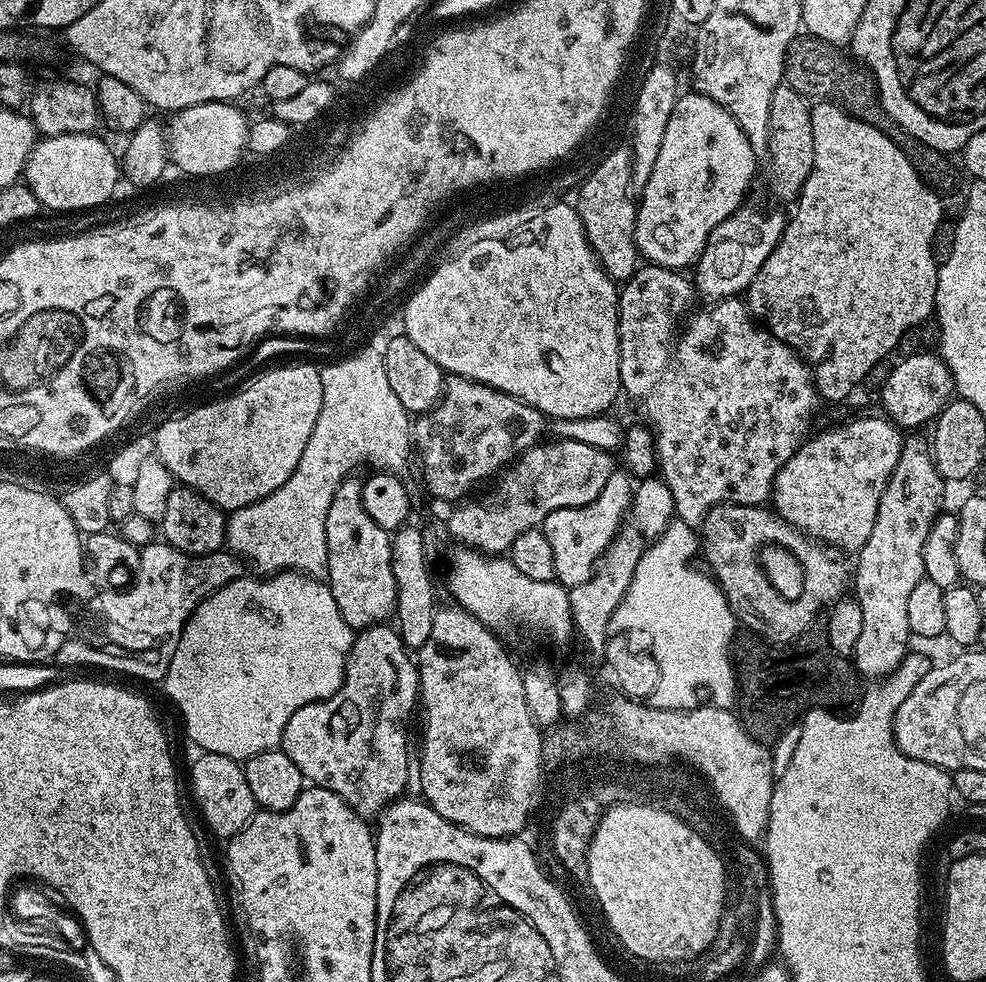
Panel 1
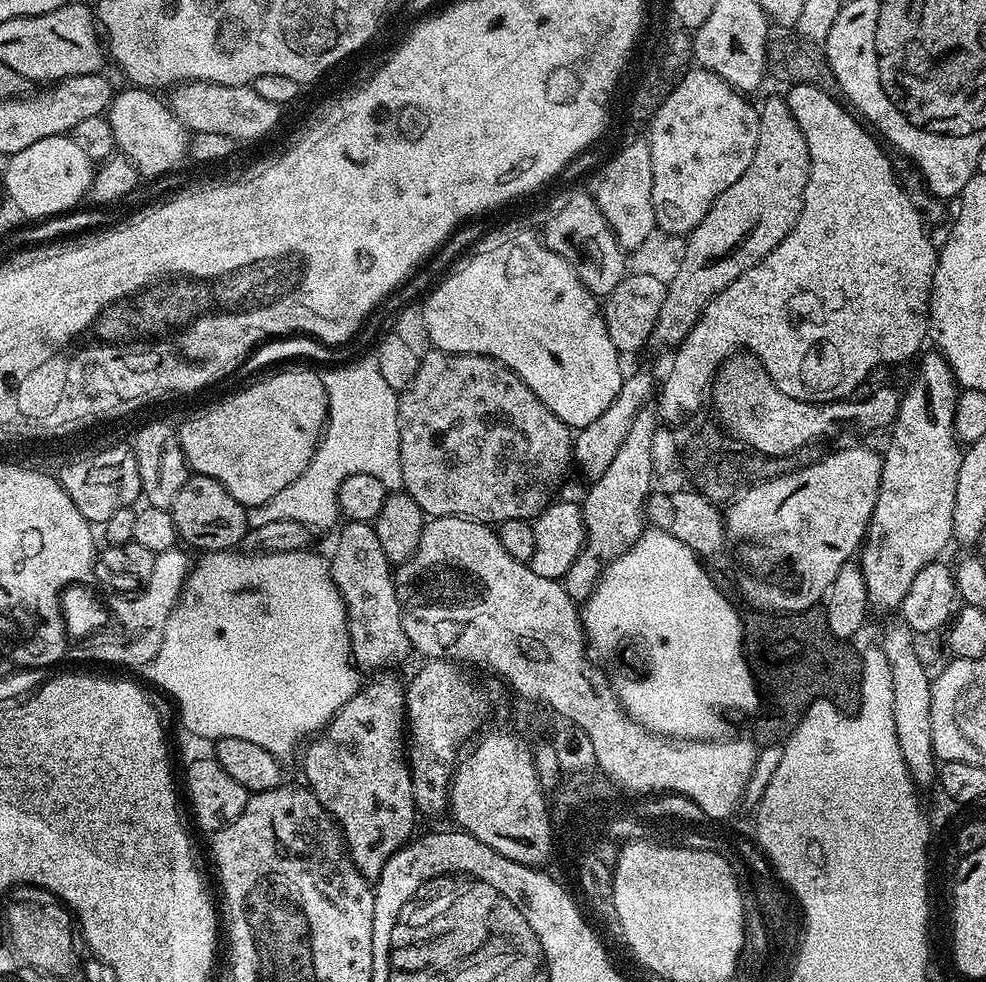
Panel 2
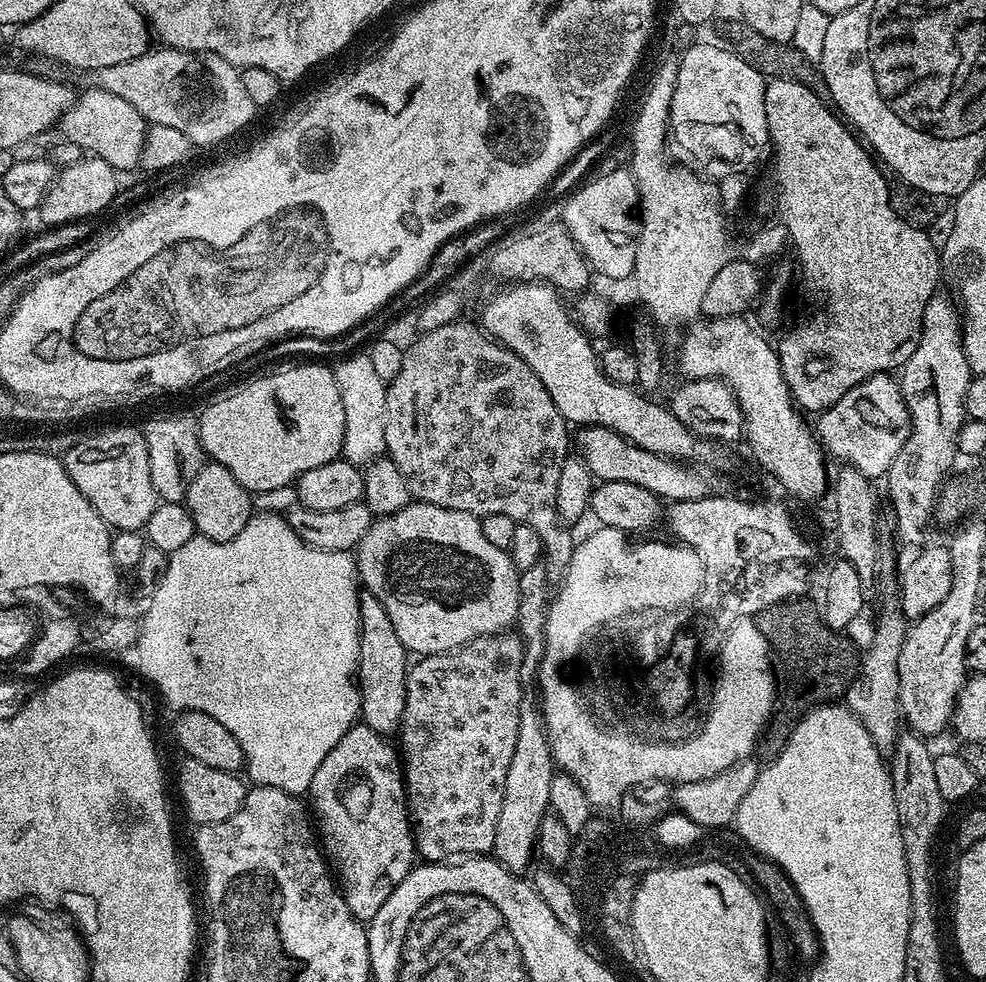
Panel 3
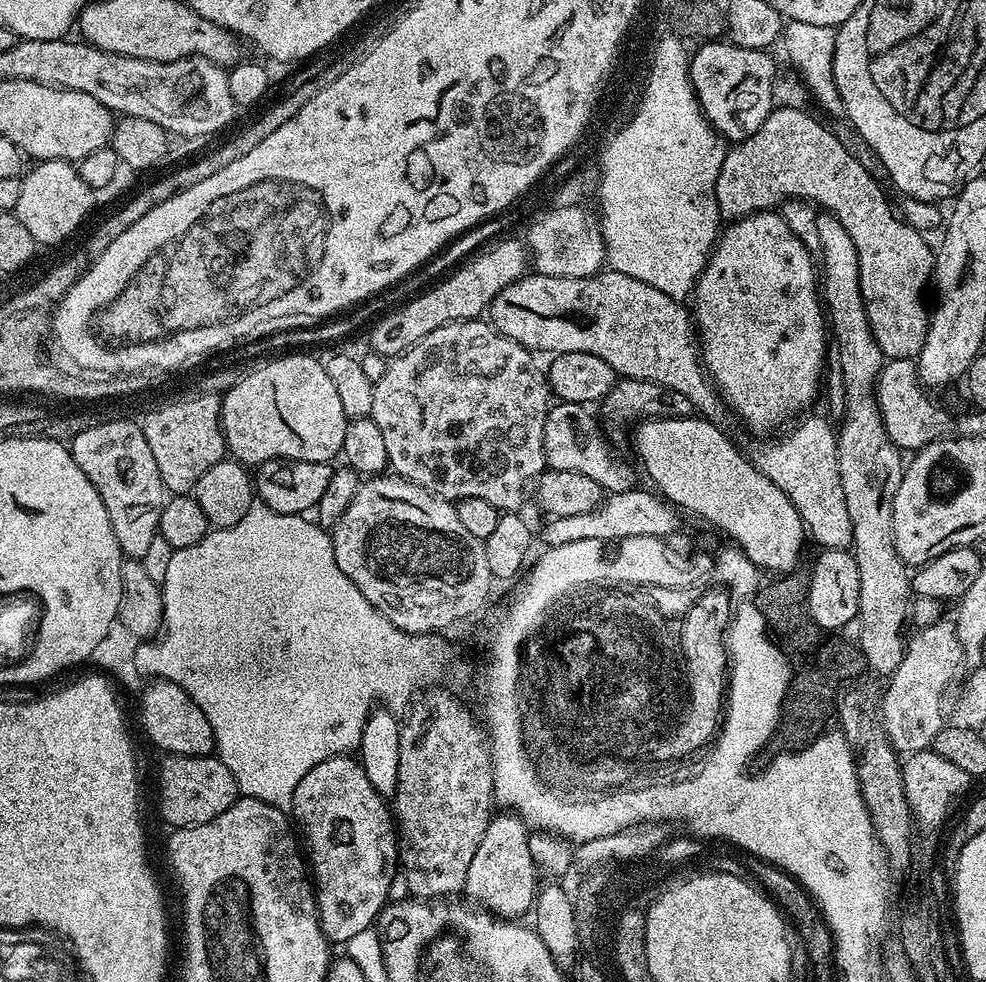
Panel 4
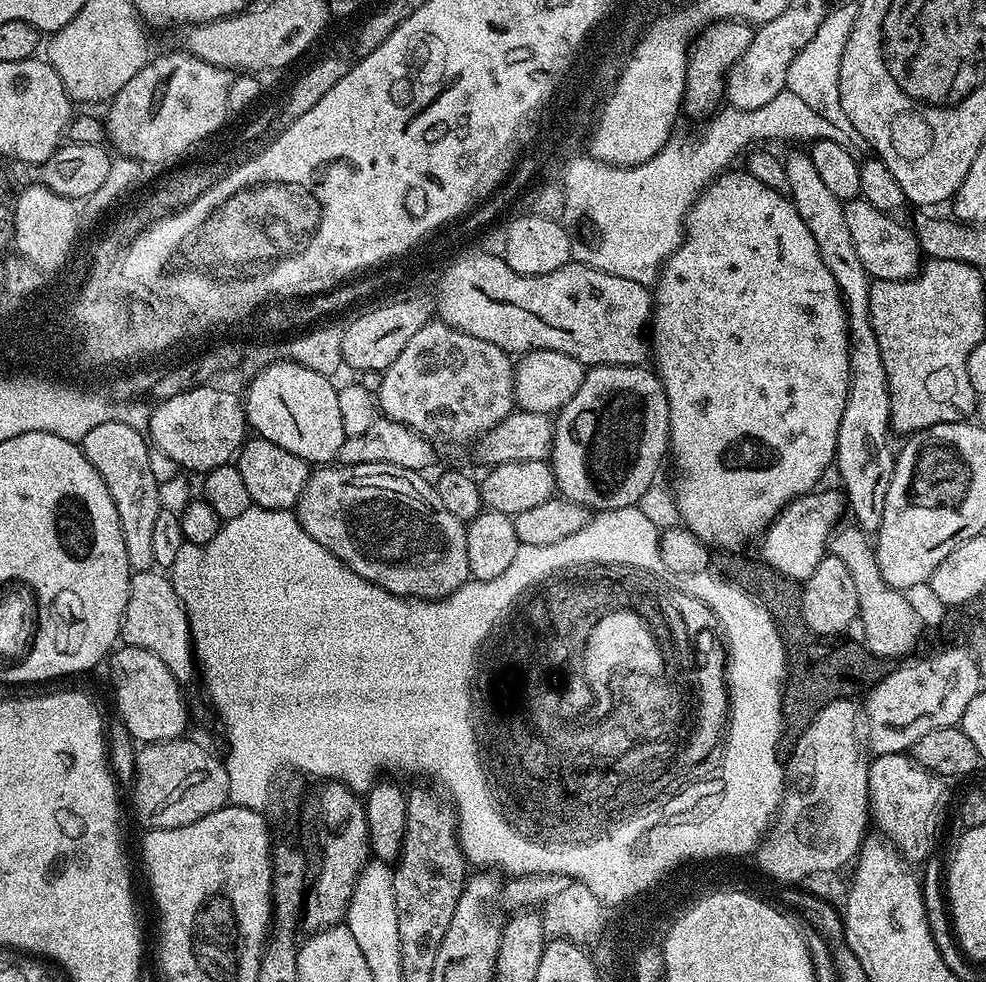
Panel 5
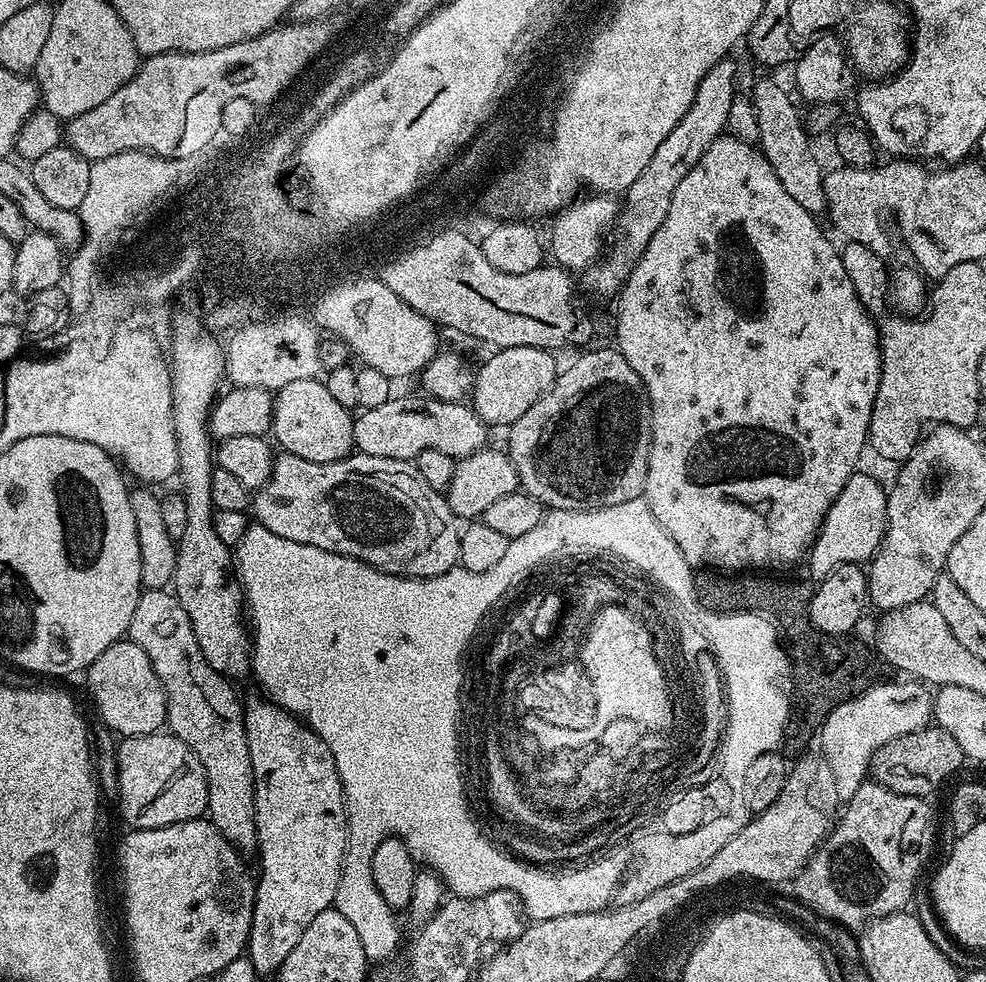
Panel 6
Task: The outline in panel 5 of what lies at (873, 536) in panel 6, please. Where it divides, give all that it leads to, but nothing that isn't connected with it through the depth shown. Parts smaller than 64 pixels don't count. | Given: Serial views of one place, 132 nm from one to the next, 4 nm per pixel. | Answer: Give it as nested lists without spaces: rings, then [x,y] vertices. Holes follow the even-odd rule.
[[[813,490],[806,496],[797,496],[772,519],[772,525],[762,533],[759,541],[763,563],[789,580],[803,582],[814,574],[818,562],[828,552],[828,541],[841,523],[840,515],[846,512],[846,497],[843,491],[820,492]]]

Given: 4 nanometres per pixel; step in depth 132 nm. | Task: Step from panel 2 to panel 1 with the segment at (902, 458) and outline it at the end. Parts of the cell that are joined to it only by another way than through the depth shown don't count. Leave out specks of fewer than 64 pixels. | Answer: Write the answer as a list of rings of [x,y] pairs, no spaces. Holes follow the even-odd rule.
[[[912,434],[904,441],[904,448],[900,452],[898,458],[898,466],[894,466],[894,474],[890,474],[890,482],[886,486],[886,490],[882,494],[882,502],[878,502],[878,518],[874,518],[874,530],[870,530],[870,538],[866,538],[866,546],[862,546],[856,560],[856,572],[854,568],[854,584],[856,580],[856,586],[854,585],[854,598],[862,606],[862,635],[858,638],[858,646],[852,651],[851,659],[854,661],[854,667],[857,673],[861,677],[869,676],[872,682],[879,681],[885,676],[889,676],[890,673],[896,671],[899,668],[902,658],[907,656],[910,651],[910,645],[908,640],[912,636],[910,630],[910,621],[906,615],[906,605],[908,605],[910,594],[914,591],[914,586],[918,586],[920,580],[925,579],[924,575],[924,547],[926,546],[926,540],[932,529],[932,523],[936,521],[937,516],[942,511],[942,505],[940,503],[944,500],[944,488],[946,488],[946,481],[940,477],[938,470],[936,469],[936,463],[932,461],[932,454],[927,443],[924,444],[919,440],[919,435]]]

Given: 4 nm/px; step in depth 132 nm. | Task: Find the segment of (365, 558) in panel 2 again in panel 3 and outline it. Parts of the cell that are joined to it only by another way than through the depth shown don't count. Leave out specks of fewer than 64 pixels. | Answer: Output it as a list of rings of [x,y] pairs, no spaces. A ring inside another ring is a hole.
[[[360,592],[360,649],[354,661],[354,680],[360,697],[359,719],[380,736],[395,737],[400,731],[400,719],[406,698],[406,678],[410,667],[409,653],[402,646],[394,625],[378,598]]]

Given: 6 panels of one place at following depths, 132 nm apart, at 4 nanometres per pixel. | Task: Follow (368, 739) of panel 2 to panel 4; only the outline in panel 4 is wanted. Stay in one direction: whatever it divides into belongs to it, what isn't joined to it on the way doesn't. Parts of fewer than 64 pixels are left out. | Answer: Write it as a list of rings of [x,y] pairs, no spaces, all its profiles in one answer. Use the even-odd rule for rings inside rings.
[[[345,754],[318,762],[314,770],[310,770],[310,774],[298,782],[292,795],[290,816],[307,852],[320,929],[333,945],[347,945],[354,934],[362,934],[362,930],[377,923],[389,901],[392,879],[398,873],[398,828],[394,823],[393,809],[389,801],[380,796],[374,786],[370,786],[370,778],[366,778],[366,770],[359,759],[355,755]]]

